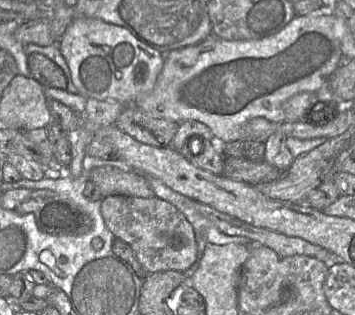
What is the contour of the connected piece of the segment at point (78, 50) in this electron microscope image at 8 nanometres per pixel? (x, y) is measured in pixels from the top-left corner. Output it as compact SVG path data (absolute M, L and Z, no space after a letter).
M75 18L59 39L58 48L80 95L100 101L117 101L127 106L153 89L164 64L163 53L140 41L126 28L97 18Z

